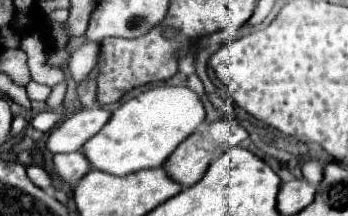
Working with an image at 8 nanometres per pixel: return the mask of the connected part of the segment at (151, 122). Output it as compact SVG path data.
M159 86L121 104L109 122L85 142L83 154L91 162L91 168L113 176L127 176L147 168L161 168L171 152L187 136L191 136L203 120L205 110L193 90L185 86Z

